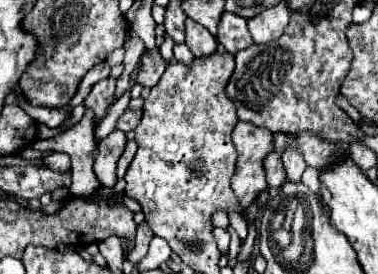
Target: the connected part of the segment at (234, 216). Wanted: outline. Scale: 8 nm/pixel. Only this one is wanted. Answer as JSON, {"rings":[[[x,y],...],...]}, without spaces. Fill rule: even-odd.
{"rings":[[[237,212],[228,213],[230,225],[235,229],[239,238],[245,240],[248,235],[248,227],[243,215]]]}

